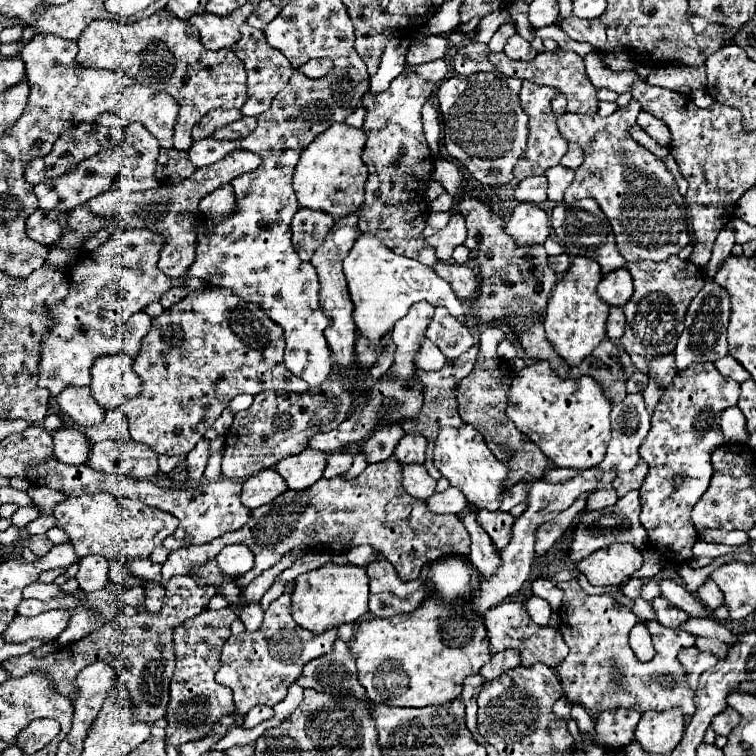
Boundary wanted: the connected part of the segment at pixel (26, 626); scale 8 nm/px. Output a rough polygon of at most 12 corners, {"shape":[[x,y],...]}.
{"shape":[[67,611],[35,617],[15,615],[5,633],[7,643],[29,639],[55,641],[69,623]]}

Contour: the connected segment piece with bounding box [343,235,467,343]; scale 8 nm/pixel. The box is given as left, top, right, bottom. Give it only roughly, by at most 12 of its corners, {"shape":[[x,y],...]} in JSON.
{"shape":[[361,235],[343,261],[353,323],[381,341],[411,305],[463,303],[431,267]]}

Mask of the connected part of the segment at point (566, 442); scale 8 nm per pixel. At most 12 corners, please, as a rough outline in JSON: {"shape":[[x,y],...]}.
{"shape":[[547,361],[515,375],[507,417],[553,461],[589,469],[613,401]]}

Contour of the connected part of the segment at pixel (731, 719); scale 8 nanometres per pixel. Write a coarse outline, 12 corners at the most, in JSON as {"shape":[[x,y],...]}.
{"shape":[[731,707],[713,717],[717,735],[729,735],[739,723],[739,713]]}

